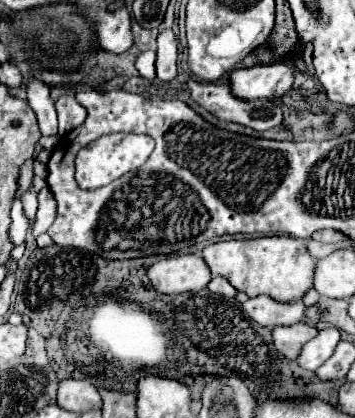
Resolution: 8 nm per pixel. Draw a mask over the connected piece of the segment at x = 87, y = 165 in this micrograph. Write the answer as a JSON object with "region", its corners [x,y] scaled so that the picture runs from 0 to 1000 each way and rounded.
{"region":[[[313,318],[290,323],[256,342],[245,342],[211,376],[211,433],[228,452],[279,452],[335,428],[341,419],[392,404],[437,352],[437,340],[420,323],[380,318]]]}

